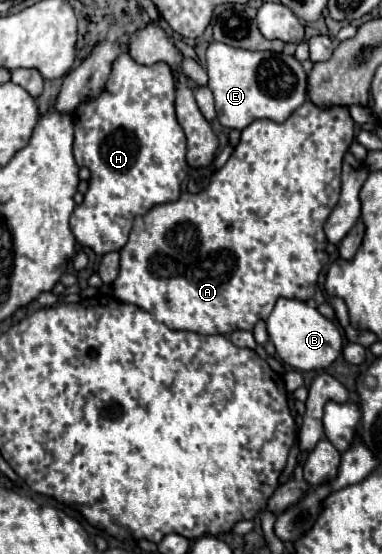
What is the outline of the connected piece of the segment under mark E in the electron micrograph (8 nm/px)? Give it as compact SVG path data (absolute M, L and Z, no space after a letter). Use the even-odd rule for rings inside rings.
M213 41L207 47L207 75L215 97L217 119L223 127L245 129L255 119L283 123L301 103L307 101L307 73L293 55L273 51L245 51Z

